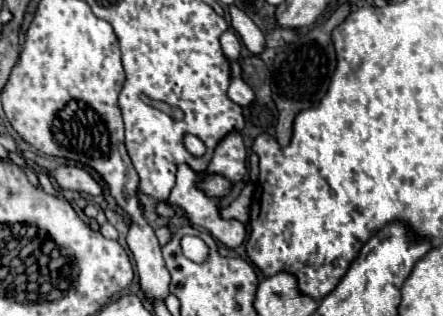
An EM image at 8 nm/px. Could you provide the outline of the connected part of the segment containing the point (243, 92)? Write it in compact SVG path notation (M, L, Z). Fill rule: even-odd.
M233 77L231 79L231 85L229 85L229 91L227 91L227 95L229 95L229 99L233 101L233 103L237 103L237 105L249 105L251 101L253 101L253 91L249 89L249 85L241 79L241 77Z

